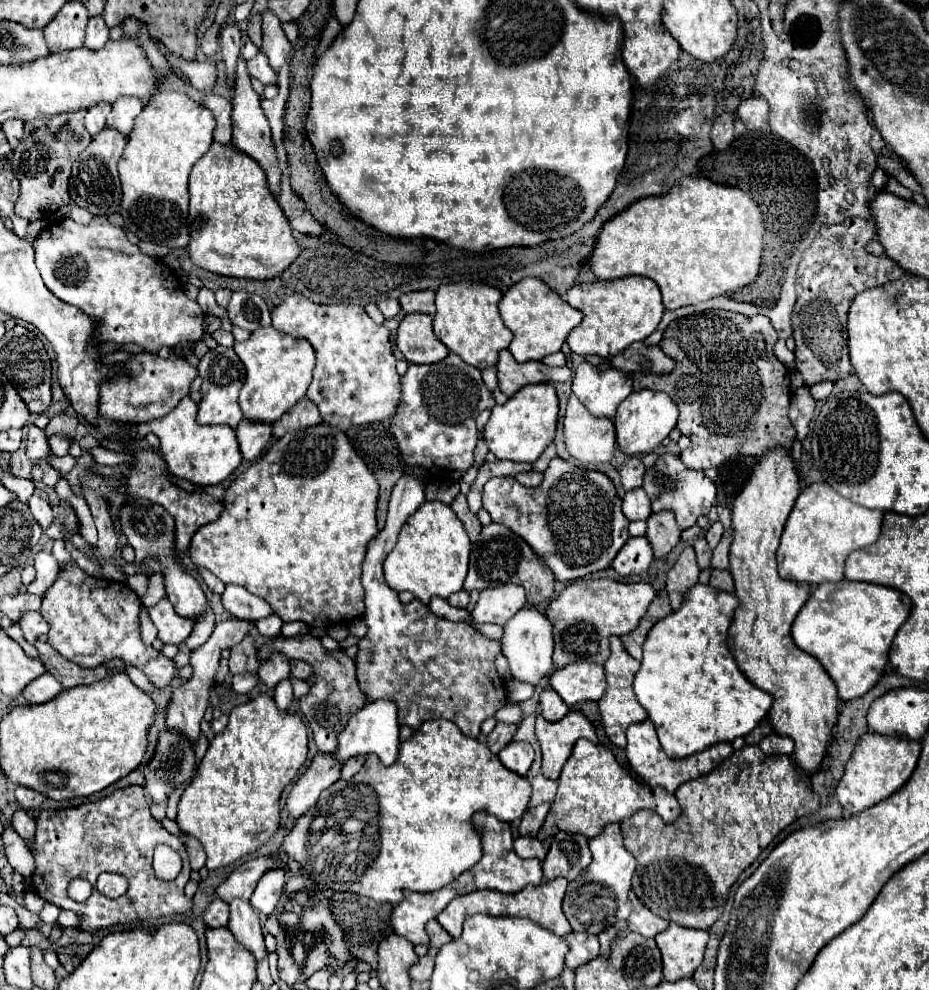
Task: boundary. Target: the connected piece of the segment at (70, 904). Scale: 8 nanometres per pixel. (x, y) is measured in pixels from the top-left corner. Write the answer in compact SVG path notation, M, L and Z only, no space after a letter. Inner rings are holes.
M130 785L126 789L118 789L112 795L84 803L80 807L70 807L70 809L46 809L38 815L36 819L36 839L32 845L32 855L36 859L36 871L32 875L34 891L48 903L54 903L60 909L70 909L80 915L82 925L80 929L84 931L96 931L96 929L108 929L118 923L144 923L144 921L154 921L160 917L172 917L178 913L188 913L192 909L192 899L184 897L184 885L190 881L190 863L188 855L184 849L184 843L170 835L152 815L150 807L144 795L144 789L140 785ZM158 843L172 845L174 851L180 853L182 857L182 871L174 881L160 881L154 877L152 871L152 851ZM104 871L124 875L128 879L128 891L118 897L118 899L108 899L96 891L96 877ZM74 879L86 879L92 885L92 895L84 903L76 903L68 897L68 885Z

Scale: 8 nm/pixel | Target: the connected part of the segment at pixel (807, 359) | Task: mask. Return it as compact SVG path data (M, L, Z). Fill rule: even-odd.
M848 219L842 225L826 225L802 255L796 277L798 301L792 315L792 329L796 341L796 369L802 373L806 387L828 377L830 369L820 359L822 353L848 355L846 315L852 297L864 289L896 281L906 273L890 257L876 257L866 251L866 245L874 239L874 229L874 221L870 219Z

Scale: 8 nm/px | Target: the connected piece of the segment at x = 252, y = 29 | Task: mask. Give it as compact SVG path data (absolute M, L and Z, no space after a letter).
M254 13L254 15L248 17L246 33L256 43L256 46L260 48L262 42L262 13Z

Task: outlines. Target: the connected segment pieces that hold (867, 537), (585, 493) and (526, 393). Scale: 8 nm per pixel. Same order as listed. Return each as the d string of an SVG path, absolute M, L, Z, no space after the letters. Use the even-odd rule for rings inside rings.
M826 483L808 485L796 499L788 515L780 549L778 571L782 579L796 583L838 583L844 579L846 557L862 547L872 545L880 537L882 511L866 509L844 499Z
M552 459L548 469L544 471L544 481L538 487L524 487L514 477L492 477L484 485L484 509L490 513L494 523L506 525L514 533L518 533L532 549L542 557L546 567L554 573L556 581L572 581L594 571L610 567L614 555L620 551L628 535L628 525L622 513L622 499L616 495L612 481L598 473L576 467L562 459Z
M550 383L526 385L504 405L494 405L492 415L484 427L484 441L498 459L534 463L544 453L544 449L554 441L556 425L558 425L558 397L554 385Z

